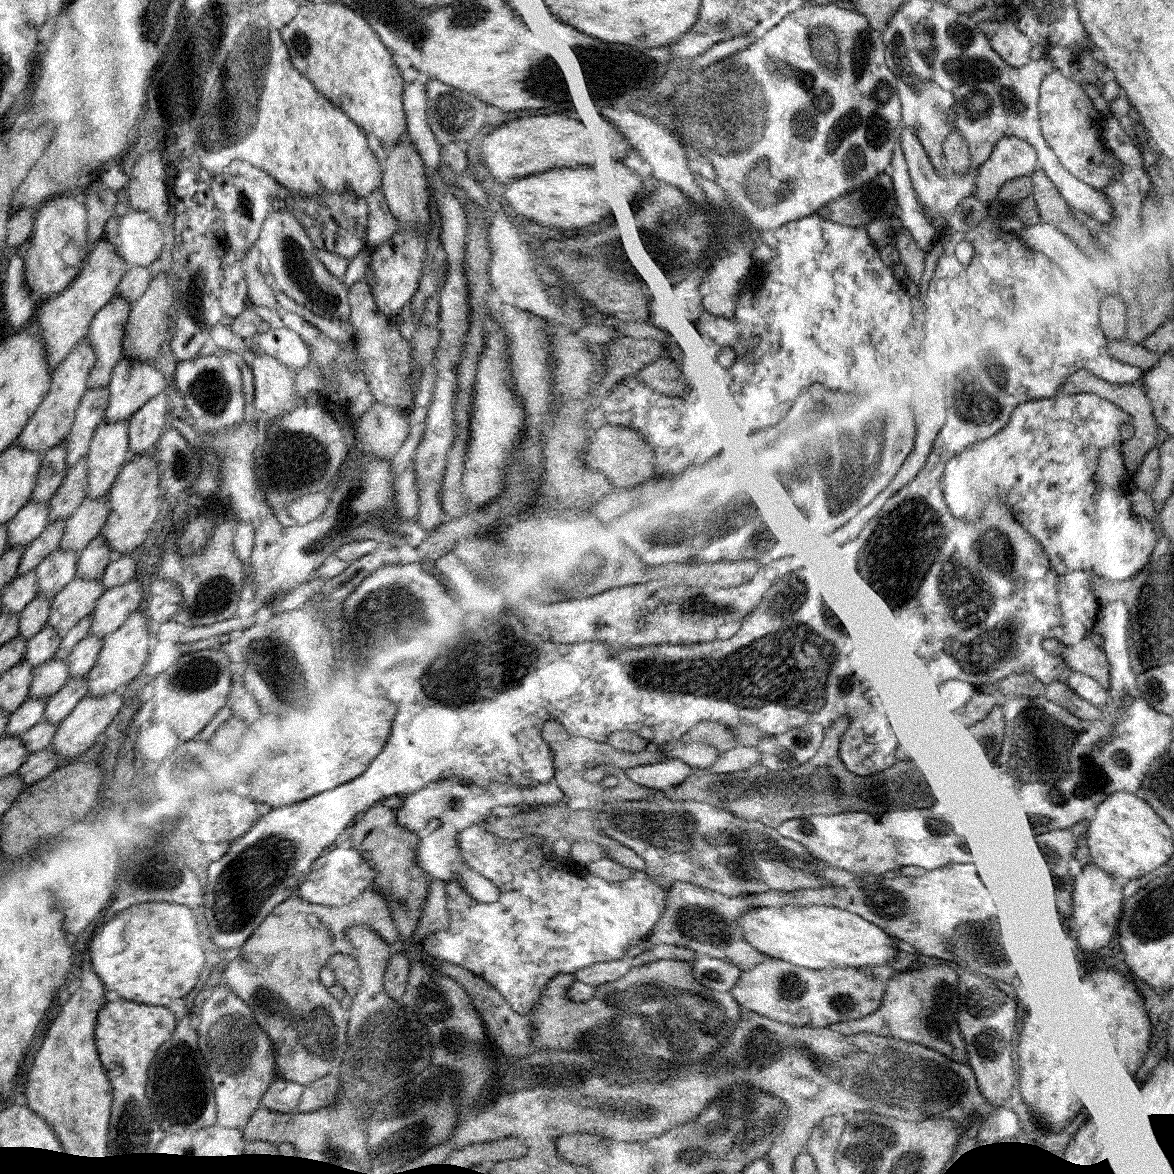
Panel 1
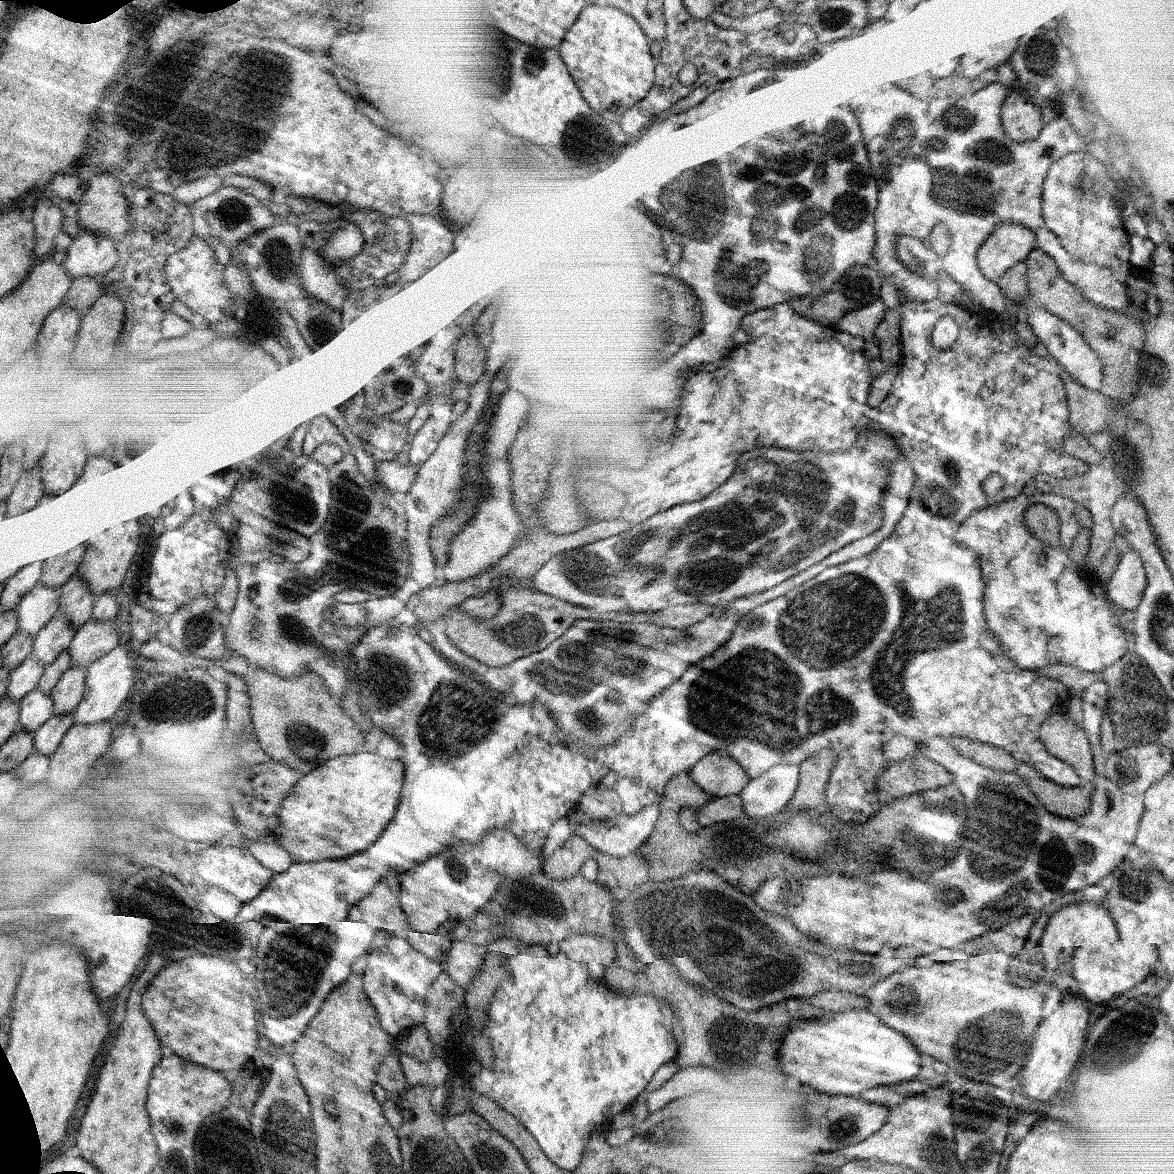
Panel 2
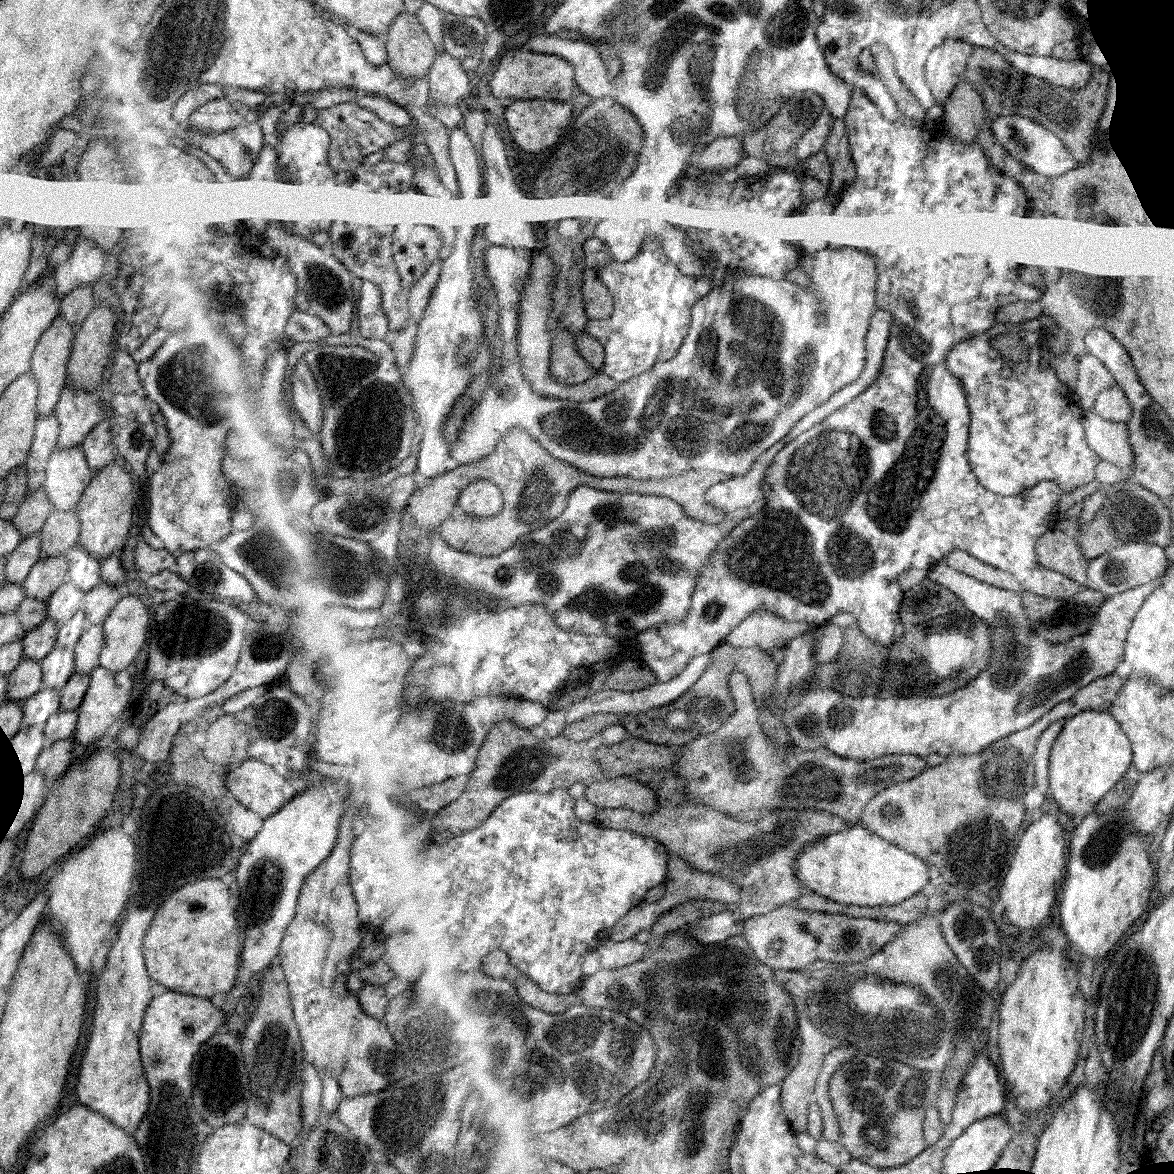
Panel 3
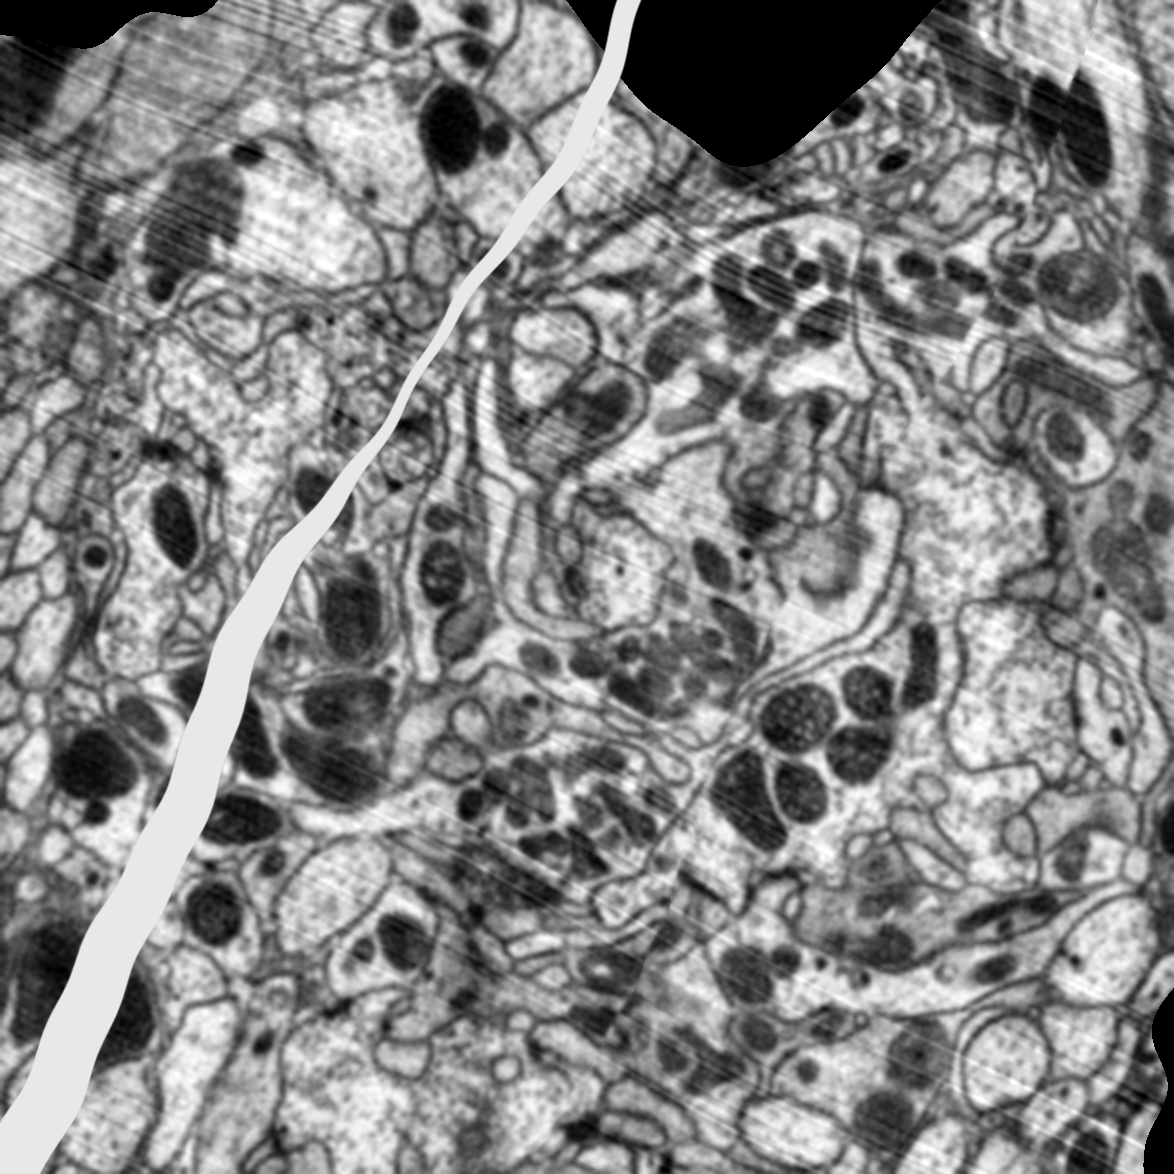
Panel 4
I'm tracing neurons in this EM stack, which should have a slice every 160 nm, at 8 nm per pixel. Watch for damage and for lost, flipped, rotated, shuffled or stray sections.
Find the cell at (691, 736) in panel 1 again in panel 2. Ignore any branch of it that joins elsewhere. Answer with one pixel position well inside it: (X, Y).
(808, 839)

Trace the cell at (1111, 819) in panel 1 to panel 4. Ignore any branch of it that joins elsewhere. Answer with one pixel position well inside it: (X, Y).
(1007, 1062)

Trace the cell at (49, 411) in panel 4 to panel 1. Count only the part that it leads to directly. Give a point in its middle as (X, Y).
(140, 238)

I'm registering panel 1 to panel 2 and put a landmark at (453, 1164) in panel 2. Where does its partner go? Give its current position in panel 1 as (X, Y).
(403, 1026)

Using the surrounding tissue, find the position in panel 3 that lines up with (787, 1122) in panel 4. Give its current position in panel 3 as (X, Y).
(872, 867)

